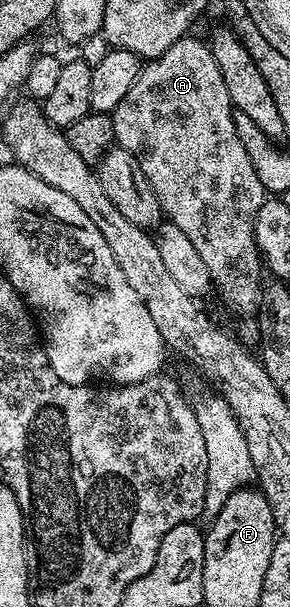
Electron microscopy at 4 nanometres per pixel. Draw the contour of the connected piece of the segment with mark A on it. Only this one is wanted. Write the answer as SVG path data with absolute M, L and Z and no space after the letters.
M187 34L172 42L164 54L143 63L136 82L128 86L128 94L120 98L120 106L114 108L112 115L117 147L128 150L128 154L140 162L140 170L144 170L144 178L148 178L169 223L180 226L180 230L188 234L192 246L196 246L200 258L204 258L211 285L216 292L218 288L223 302L232 311L253 317L258 310L260 285L264 277L264 265L254 237L254 223L260 206L268 199L268 193L264 186L260 186L260 178L256 178L256 170L252 170L252 162L240 142L240 134L236 134L235 111L228 98L228 86L224 86L220 66L216 66L216 58L212 58L210 53L209 43L205 39L197 40L194 34Z

